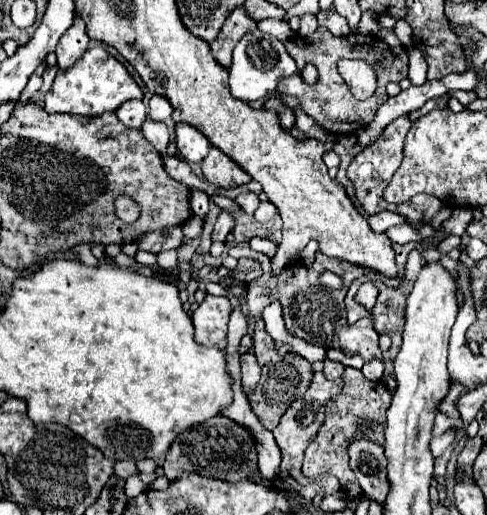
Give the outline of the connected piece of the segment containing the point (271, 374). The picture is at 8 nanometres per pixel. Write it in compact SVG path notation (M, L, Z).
M258 319L256 321L256 327L254 327L254 355L258 359L260 369L262 369L262 377L260 377L258 387L248 395L248 401L250 401L256 417L260 419L260 423L266 429L274 429L278 425L280 417L284 415L286 407L292 401L300 399L308 391L308 385L312 381L312 367L310 367L310 363L304 357L294 355L294 353L290 353L286 357L280 357L274 351L272 337L266 333L262 319Z

